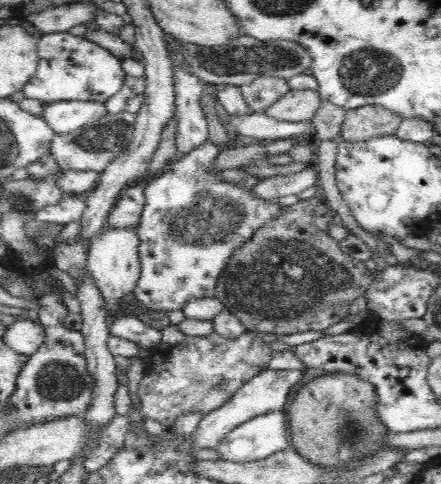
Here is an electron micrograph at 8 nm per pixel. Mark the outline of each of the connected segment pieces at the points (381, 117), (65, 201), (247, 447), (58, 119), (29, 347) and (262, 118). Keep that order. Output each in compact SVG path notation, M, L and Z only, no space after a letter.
M377 105L346 110L344 113L345 119L337 140L348 142L394 135L400 122L404 119L399 114Z
M89 192L80 195L67 194L58 204L45 206L36 213L35 218L42 222L66 225L72 221L79 221L86 210L86 196Z
M273 410L243 422L220 440L216 448L220 458L244 464L255 460L262 460L276 454L278 451L285 451L286 448L291 446L291 442L288 442L286 417L287 413L284 413L283 410Z
M64 100L47 104L42 117L55 134L70 134L95 125L106 114L104 103Z
M24 318L10 324L3 339L17 353L31 355L44 342L45 330L42 325Z
M253 112L244 114L242 117L229 116L226 119L232 128L242 136L253 136L254 138L270 138L270 140L287 139L300 134L314 135L313 121L286 122L273 119L266 114Z

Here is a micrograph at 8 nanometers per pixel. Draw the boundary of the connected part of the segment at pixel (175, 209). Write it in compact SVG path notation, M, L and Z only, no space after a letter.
M210 139L206 140L202 146L194 148L189 155L184 155L180 158L177 158L176 168L165 168L161 170L158 175L149 181L146 181L145 184L145 205L143 206L143 211L141 212L141 221L137 228L137 235L139 236L140 242L138 245L138 254L141 262L141 274L140 278L137 280L137 284L133 290L136 299L146 305L148 309L154 311L161 310L166 313L169 311L184 310L184 306L190 302L190 300L198 300L198 298L214 298L215 288L217 285L217 278L220 276L220 273L224 270L224 267L227 265L228 259L231 259L231 254L242 244L245 243L248 239L251 239L251 236L254 233L259 231L259 228L270 219L281 215L282 206L278 205L275 200L262 200L258 198L250 189L242 188L238 183L230 183L217 179L219 174L214 171L212 166L214 166L214 160L220 154L220 150L217 148L217 145L213 143Z

